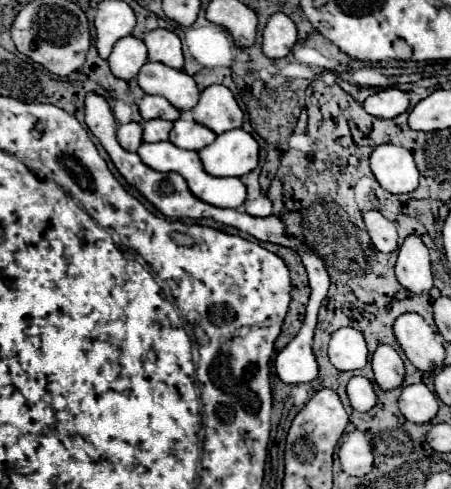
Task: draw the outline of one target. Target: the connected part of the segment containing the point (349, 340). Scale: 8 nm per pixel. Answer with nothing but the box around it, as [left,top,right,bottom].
[329,328,367,370]

